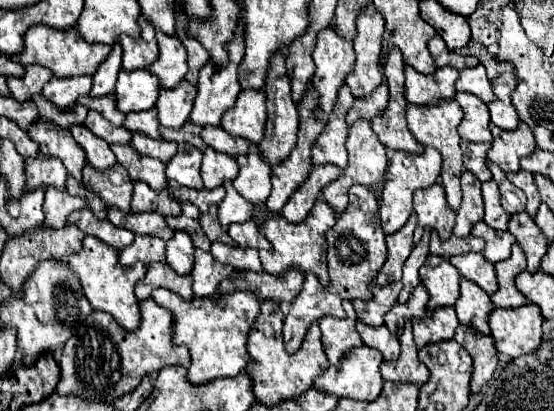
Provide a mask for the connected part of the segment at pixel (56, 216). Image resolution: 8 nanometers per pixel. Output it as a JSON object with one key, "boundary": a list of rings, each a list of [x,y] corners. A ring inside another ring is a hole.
{"boundary":[[[47,189],[45,203],[43,203],[45,225],[59,229],[67,223],[67,217],[71,211],[83,209],[85,205],[87,203],[83,201],[83,197],[71,197],[67,191],[61,191],[61,189]]]}

